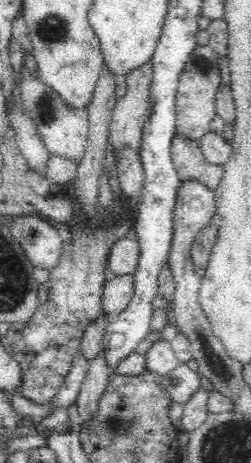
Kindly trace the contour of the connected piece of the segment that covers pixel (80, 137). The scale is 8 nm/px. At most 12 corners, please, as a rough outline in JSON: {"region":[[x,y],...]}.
{"region":[[21,67],[22,102],[46,149],[78,166],[89,113]]}

